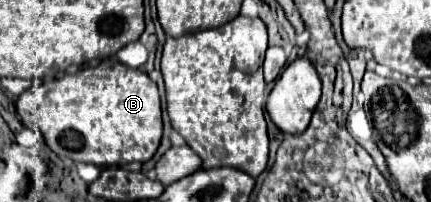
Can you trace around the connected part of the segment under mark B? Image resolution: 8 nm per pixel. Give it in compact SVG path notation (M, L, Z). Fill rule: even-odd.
M106 58L98 66L32 86L16 100L24 126L40 132L52 152L96 166L150 160L162 138L160 94L144 70Z

